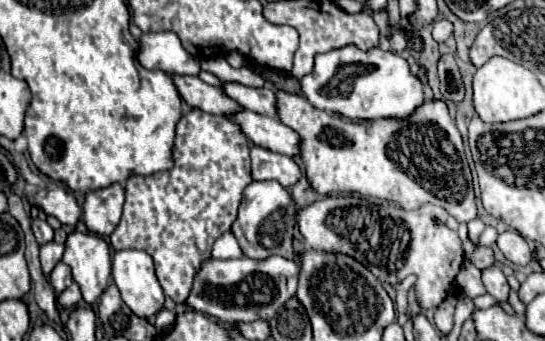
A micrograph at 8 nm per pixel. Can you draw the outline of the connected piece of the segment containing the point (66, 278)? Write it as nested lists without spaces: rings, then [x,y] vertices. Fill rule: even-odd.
[[[58,262],[56,268],[50,274],[50,284],[56,290],[66,290],[72,284],[72,274],[70,274],[70,266],[64,262]]]

